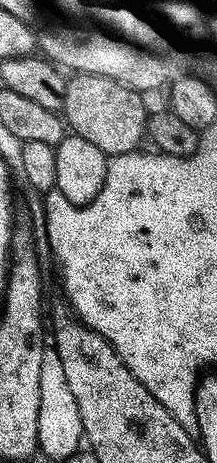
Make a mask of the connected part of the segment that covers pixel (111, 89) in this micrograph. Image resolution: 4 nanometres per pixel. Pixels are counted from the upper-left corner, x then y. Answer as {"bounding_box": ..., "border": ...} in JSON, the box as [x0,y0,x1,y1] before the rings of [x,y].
{"bounding_box":[61,75,149,158],"border":[[[76,75],[67,80],[61,115],[74,135],[85,138],[85,142],[97,146],[110,158],[136,151],[142,145],[139,144],[142,140],[144,143],[149,111],[143,105],[143,100],[140,93],[129,92],[117,86],[117,82],[96,76]]]}

